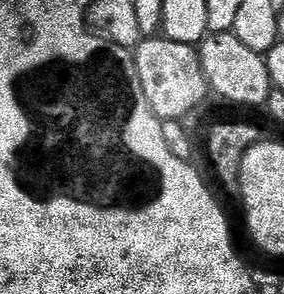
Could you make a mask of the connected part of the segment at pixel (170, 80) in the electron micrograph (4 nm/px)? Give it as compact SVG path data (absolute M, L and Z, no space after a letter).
M162 36L144 37L134 47L137 80L141 80L141 92L149 100L149 108L158 118L183 120L190 110L195 110L209 94L207 77L201 68L199 51L189 44L177 44Z

